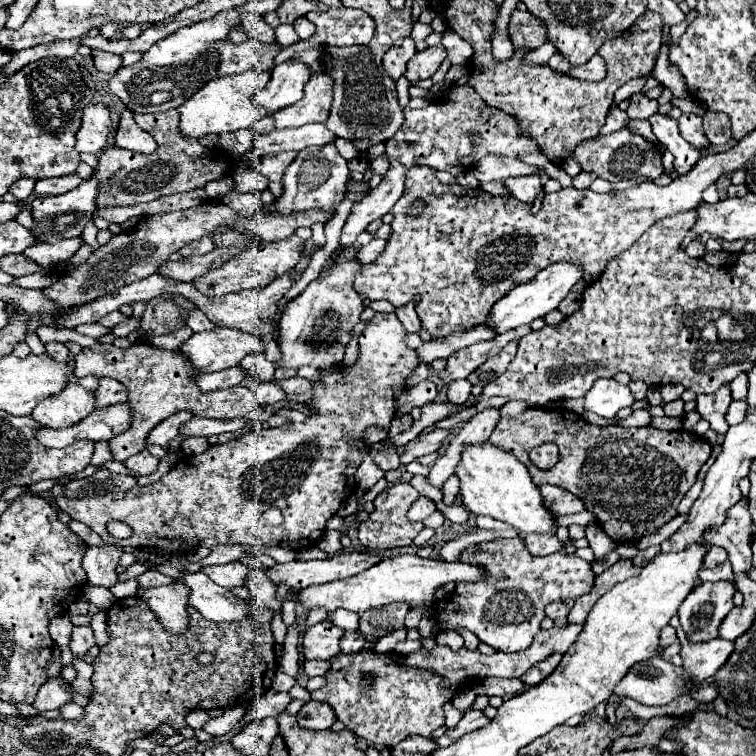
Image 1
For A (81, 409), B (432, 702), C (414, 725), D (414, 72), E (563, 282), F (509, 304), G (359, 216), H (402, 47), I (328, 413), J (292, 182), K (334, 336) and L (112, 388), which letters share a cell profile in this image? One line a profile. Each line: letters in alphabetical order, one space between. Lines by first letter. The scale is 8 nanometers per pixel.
A
B C
D
E F
G
H
I
J
K
L

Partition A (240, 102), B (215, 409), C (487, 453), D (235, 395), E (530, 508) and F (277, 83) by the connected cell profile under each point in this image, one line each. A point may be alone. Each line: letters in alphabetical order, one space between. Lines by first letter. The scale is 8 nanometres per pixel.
A
B D
C E
F

